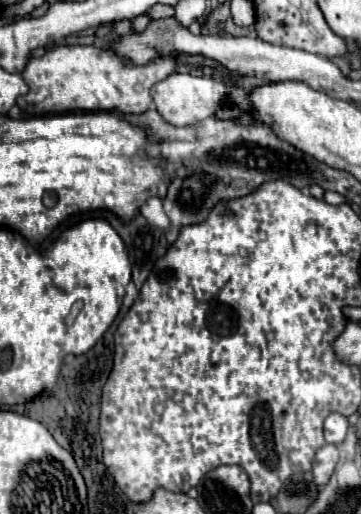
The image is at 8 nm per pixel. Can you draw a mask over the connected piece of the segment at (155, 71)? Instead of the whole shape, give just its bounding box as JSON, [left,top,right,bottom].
[18,45,178,115]

